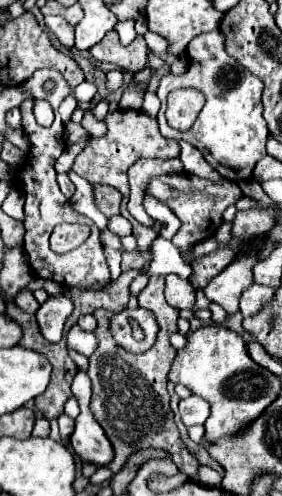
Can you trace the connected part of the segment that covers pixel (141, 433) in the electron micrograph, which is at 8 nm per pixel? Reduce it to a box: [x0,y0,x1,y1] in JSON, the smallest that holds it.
[88,276,198,478]

